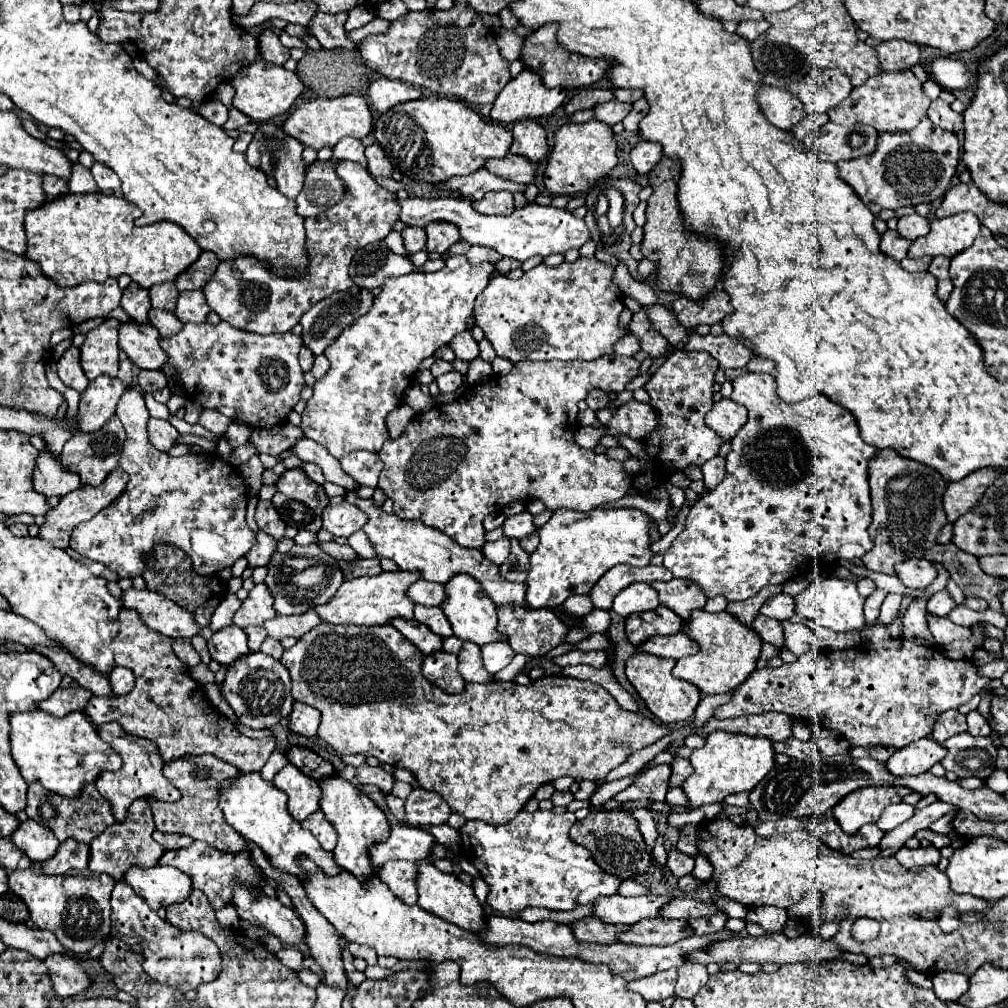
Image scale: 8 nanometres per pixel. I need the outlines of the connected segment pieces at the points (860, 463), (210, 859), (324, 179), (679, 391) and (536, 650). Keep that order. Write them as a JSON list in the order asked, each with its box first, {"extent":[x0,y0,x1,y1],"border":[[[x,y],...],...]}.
[{"extent":[664,373,878,601],"border":[[[744,373],[744,375],[736,377],[730,399],[736,403],[742,403],[748,409],[748,421],[730,441],[732,451],[726,457],[726,477],[714,491],[700,497],[698,503],[690,509],[684,531],[672,541],[670,549],[664,553],[664,567],[670,569],[674,577],[682,577],[682,579],[696,583],[704,591],[706,597],[722,595],[730,601],[746,601],[746,599],[758,595],[766,585],[782,585],[784,581],[798,579],[796,575],[816,569],[816,563],[836,563],[836,559],[860,559],[864,553],[868,553],[872,549],[872,539],[868,535],[868,525],[870,525],[868,463],[876,457],[878,449],[864,443],[854,415],[820,393],[816,393],[804,401],[798,401],[798,403],[784,403],[776,393],[774,377],[766,375],[766,373]]]},{"extent":[160,841,262,911],"border":[[[194,841],[186,849],[166,851],[166,855],[160,859],[160,863],[176,867],[180,871],[188,871],[188,875],[192,875],[192,887],[200,889],[208,897],[214,911],[232,903],[232,891],[236,885],[250,885],[256,891],[256,895],[262,895],[262,887],[260,887],[262,873],[258,869],[258,865],[250,859],[248,851],[224,853],[224,851],[216,851],[214,847],[208,847],[208,843]]]},{"extent":[296,161,344,217],"border":[[[316,161],[306,169],[304,189],[296,197],[296,211],[302,217],[314,217],[336,205],[344,197],[344,185],[340,177],[334,173],[332,163]]]},{"extent":[642,349,726,473],"border":[[[676,349],[644,385],[644,391],[650,395],[650,407],[660,417],[658,427],[646,439],[642,439],[644,451],[654,471],[664,471],[664,467],[668,467],[668,473],[674,473],[684,471],[692,463],[704,465],[716,457],[718,449],[726,443],[726,439],[720,439],[720,435],[716,435],[716,431],[704,423],[704,417],[714,403],[712,385],[716,369],[718,363],[708,353],[690,353]]]},{"extent":[496,603,570,655],"border":[[[506,603],[506,605],[496,605],[498,609],[498,633],[504,635],[508,645],[512,647],[514,653],[522,655],[548,655],[554,647],[566,641],[566,635],[570,633],[570,627],[554,613],[548,609],[528,609],[522,605]]]}]

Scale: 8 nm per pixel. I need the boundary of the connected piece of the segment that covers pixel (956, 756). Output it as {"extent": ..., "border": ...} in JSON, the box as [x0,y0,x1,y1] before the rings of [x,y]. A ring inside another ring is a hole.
{"extent":[944,733,998,779],"border":[[[960,733],[944,741],[948,755],[944,761],[946,771],[954,771],[958,777],[976,775],[986,779],[996,769],[998,749],[992,745],[990,737],[974,737],[970,733]]]}

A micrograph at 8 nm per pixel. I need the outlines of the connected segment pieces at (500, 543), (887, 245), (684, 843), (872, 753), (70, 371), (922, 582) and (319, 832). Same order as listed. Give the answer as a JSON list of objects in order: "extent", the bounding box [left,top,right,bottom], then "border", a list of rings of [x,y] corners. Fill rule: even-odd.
[{"extent":[482,537,510,565],"border":[[[504,537],[504,539],[498,539],[498,541],[492,541],[492,543],[486,543],[482,547],[482,553],[488,561],[496,563],[496,565],[502,565],[508,555],[510,555],[510,541]]]},{"extent":[880,231,912,261],"border":[[[886,231],[886,233],[882,235],[880,251],[886,253],[888,257],[900,261],[900,259],[906,257],[910,245],[912,245],[912,241],[910,241],[910,239],[904,239],[902,235],[898,235],[898,231]]]},{"extent":[677,824,700,859],"border":[[[686,824],[679,828],[679,841],[677,848],[683,853],[690,855],[694,859],[697,857],[699,850],[697,846],[698,829],[700,825]]]},{"extent":[848,747,896,763],"border":[[[850,747],[848,755],[850,757],[870,757],[880,763],[886,763],[894,751],[896,751],[894,747]]]},{"extent":[58,347,90,393],"border":[[[78,347],[66,349],[66,353],[58,361],[58,375],[60,375],[60,379],[62,379],[62,383],[66,387],[76,389],[78,393],[82,393],[88,387],[90,381],[88,381],[88,377],[84,375],[84,371],[80,367],[80,351],[78,351]]]},{"extent":[896,559,936,589],"border":[[[908,559],[896,565],[900,581],[910,589],[926,589],[936,579],[936,567],[926,559]]]},{"extent":[302,811,336,851],"border":[[[322,811],[312,813],[306,821],[302,821],[302,827],[308,829],[308,831],[320,841],[320,845],[324,847],[324,851],[334,851],[336,831],[334,831],[334,827],[326,821],[326,817],[324,817]]]}]

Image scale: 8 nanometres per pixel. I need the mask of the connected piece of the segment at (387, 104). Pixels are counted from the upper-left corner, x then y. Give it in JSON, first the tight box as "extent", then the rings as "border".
{"extent":[368,77,422,113],"border":[[[382,77],[382,79],[372,81],[368,85],[368,97],[370,97],[374,109],[384,113],[398,103],[404,103],[404,101],[410,101],[410,99],[420,99],[422,91],[420,91],[420,87]]]}

